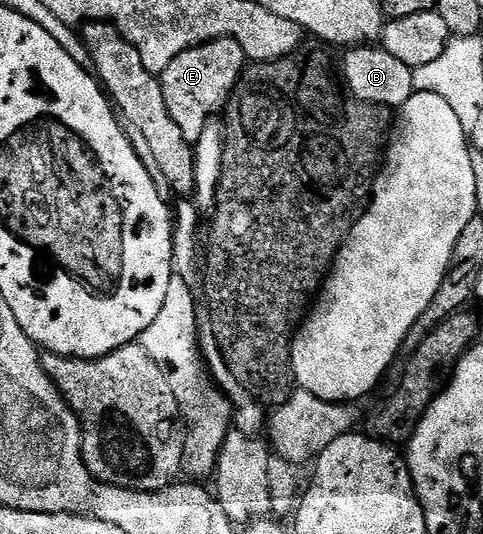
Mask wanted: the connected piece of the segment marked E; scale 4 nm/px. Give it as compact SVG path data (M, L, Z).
M222 37L186 49L186 53L178 53L178 57L174 57L174 61L170 61L170 65L160 74L158 78L170 113L179 116L180 111L184 111L182 126L189 143L195 145L203 127L227 108L228 99L245 66L246 56L242 45L230 37Z

